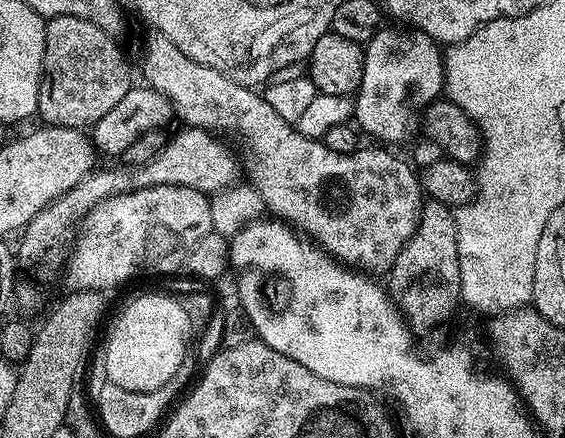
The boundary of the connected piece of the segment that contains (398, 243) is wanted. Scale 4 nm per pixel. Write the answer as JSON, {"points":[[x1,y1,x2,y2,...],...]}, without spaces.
{"points":[[156,31,150,32,150,34,150,37,145,41,145,54,141,57,141,73,145,76,144,84,148,86,148,88,157,91,159,95,165,97,166,100,171,103,176,120,178,122,180,120,185,121,181,123,194,129,208,129,210,131,230,129,231,132,238,133,238,135,241,136,242,143,246,145,249,151,249,157,253,163,253,179,251,179,251,185,257,189,260,195,262,195,265,200,266,210,268,210,270,214,298,227,304,234,310,235,326,253,333,254,334,257,346,263,348,266,358,267,360,270,366,271,371,275,388,274,389,268,395,263,395,255,399,255,399,251,403,249,407,243,407,239,411,237,421,218,423,190,414,166,410,164,408,160,405,160,406,162,400,161,400,159,393,154,396,152,390,151,385,147,373,147,377,149,360,147,355,150,353,154,339,154,336,151,331,151,325,145,324,140,304,137,304,135,301,134,296,127,290,124,287,119,280,118,278,112,271,107,271,104,265,101,264,96,262,96,256,88,235,83,227,75,215,71,215,67,207,67,203,63,195,63,195,59,183,55,183,51,179,51,179,47,175,47,175,43,171,43,171,39,167,39,163,34]]}

